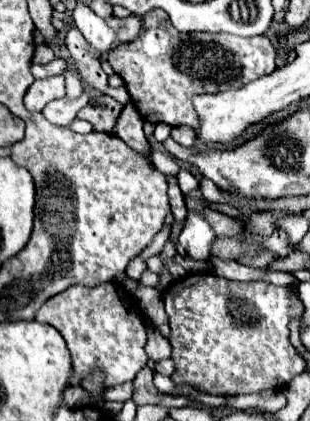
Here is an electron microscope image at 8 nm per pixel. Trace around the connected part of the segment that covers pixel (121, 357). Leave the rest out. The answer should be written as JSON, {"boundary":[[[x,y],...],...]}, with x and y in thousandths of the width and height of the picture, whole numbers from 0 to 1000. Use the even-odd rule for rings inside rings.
{"boundary":[[[365,670],[313,675],[300,684],[229,679],[158,708],[113,746],[113,760],[165,770],[190,784],[229,836],[235,884],[248,893],[274,898],[319,879],[339,893],[339,922],[429,903],[481,860],[468,836],[481,765],[461,755],[442,722],[410,708],[384,679],[365,679]]]}

